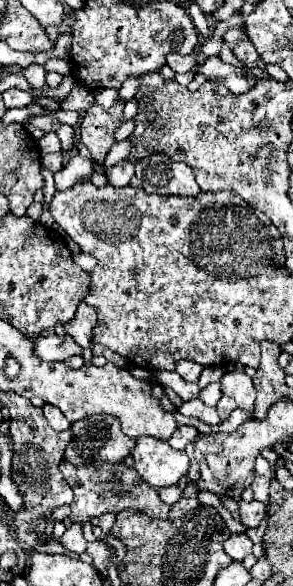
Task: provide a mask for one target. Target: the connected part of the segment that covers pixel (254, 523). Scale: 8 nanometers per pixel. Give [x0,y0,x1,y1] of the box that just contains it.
[240,501,266,527]

